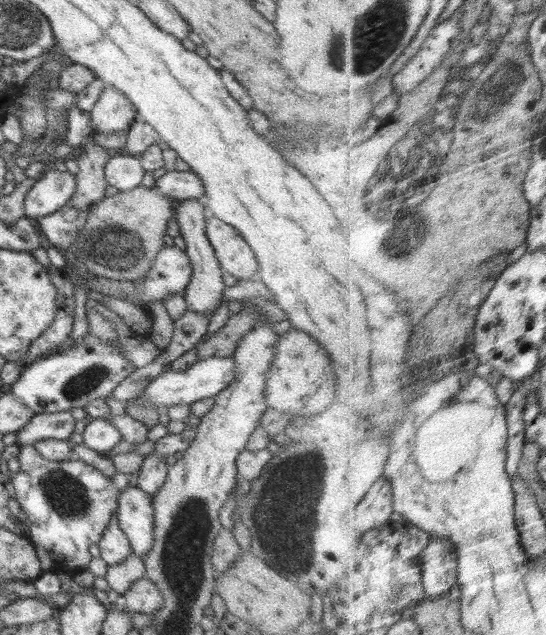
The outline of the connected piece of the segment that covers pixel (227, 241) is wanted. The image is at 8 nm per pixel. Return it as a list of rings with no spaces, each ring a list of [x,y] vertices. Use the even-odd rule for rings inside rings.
[[[207,215],[205,232],[223,271],[240,280],[257,277],[259,265],[255,253],[235,228]]]

